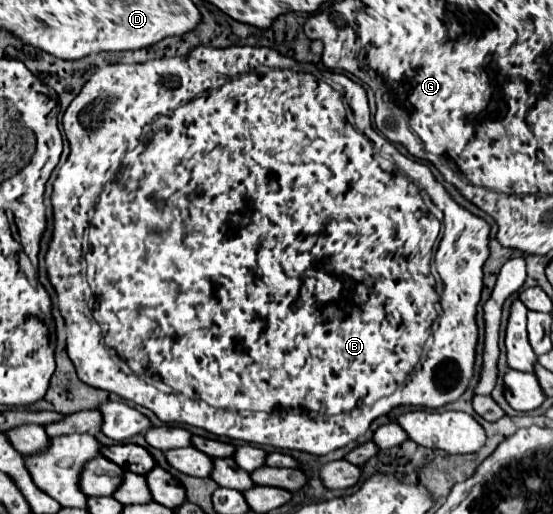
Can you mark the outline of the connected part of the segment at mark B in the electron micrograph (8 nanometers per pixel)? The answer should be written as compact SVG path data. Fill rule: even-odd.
M233 45L233 47L225 47L225 49L215 49L215 47L197 47L197 49L195 49L195 51L191 51L191 53L189 53L189 55L187 55L187 57L171 57L171 59L167 59L167 57L163 57L163 59L153 59L153 61L147 61L147 63L133 63L133 65L127 65L127 63L111 63L111 65L103 65L103 67L99 67L99 68L98 68L98 69L96 69L96 70L95 70L95 71L94 71L94 72L93 72L93 74L92 74L92 75L91 75L91 76L90 76L90 78L89 78L89 81L87 81L87 83L85 83L85 85L83 85L83 89L81 89L81 91L79 91L79 95L77 95L77 96L76 96L76 97L75 97L75 99L73 99L73 101L71 101L71 105L69 105L69 107L67 107L67 111L65 111L65 115L63 115L63 127L65 127L65 135L67 135L67 139L69 139L69 145L71 145L71 153L69 153L69 159L67 159L67 163L65 163L65 165L63 165L63 167L61 167L61 169L59 169L59 177L57 177L57 181L55 181L55 183L53 183L53 193L52 193L52 195L51 195L51 204L52 204L52 207L53 207L53 215L54 215L54 231L53 231L53 236L52 236L52 240L51 240L51 242L50 242L50 245L49 245L49 249L48 249L48 251L47 251L47 254L46 254L46 256L45 256L45 263L46 263L46 270L47 270L47 274L48 274L48 279L49 279L49 281L51 281L51 285L52 285L52 287L55 287L55 291L57 291L57 297L59 297L59 309L61 309L61 315L63 315L63 319L65 319L65 323L67 323L67 353L69 353L69 357L71 357L71 359L73 359L73 365L75 365L75 369L77 369L77 375L79 375L79 379L81 379L81 381L83 381L83 383L89 383L89 385L91 385L91 387L97 387L97 389L105 389L105 391L109 391L109 393L115 393L115 395L119 395L119 397L123 397L123 399L127 399L127 401L133 401L133 403L137 403L137 405L143 405L143 407L147 407L147 409L151 409L151 411L153 411L153 413L155 413L155 415L157 415L157 417L159 417L159 419L161 419L161 421L165 421L165 423L185 423L185 425L193 425L193 427L201 427L201 429L205 429L205 431L209 431L209 433L213 433L213 435L216 435L216 436L217 436L217 437L220 437L220 436L225 436L225 437L228 437L228 438L230 438L230 439L231 439L231 440L241 440L241 441L247 441L247 443L257 443L257 445L271 445L271 447L277 447L277 449L297 449L297 451L305 451L305 453L313 453L313 455L327 455L327 453L331 453L331 451L335 451L335 449L339 449L339 447L345 447L345 445L347 445L347 443L351 443L351 441L355 441L355 439L357 439L357 437L361 437L361 435L365 435L365 433L367 433L367 429L369 429L369 425L371 425L371 421L373 421L373 419L377 419L377 417L379 417L379 415L383 415L383 413L387 413L387 405L385 405L385 403L377 403L377 401L379 401L379 399L383 399L383 397L389 397L389 395L393 395L393 393L395 393L395 391L397 391L397 389L399 389L399 387L401 387L401 385L405 385L405 387L401 387L401 391L399 391L399 403L391 403L391 409L393 409L393 407L399 407L399 405L413 405L413 407L425 407L425 409L439 409L439 407L443 407L443 405L449 405L449 403L451 403L451 401L457 401L457 399L459 399L459 397L461 397L461 395L463 395L463 393L465 393L465 391L467 391L467 387L469 387L469 383L471 383L471 379L473 379L473 373L475 373L475 349L477 349L477 333L479 333L479 331L477 331L477 321L475 321L475 315L477 315L477 303L479 303L479 299L481 299L481 289L483 289L483 263L485 263L485 261L487 261L487 257L489 257L489 233L491 233L491 225L489 225L489 223L487 223L487 221L485 221L485 219L481 219L481 217L477 217L477 215L473 215L473 213L471 213L471 211L469 211L469 209L465 209L465 207L461 207L461 205L459 205L459 203L457 203L457 201L455 201L455 199L453 199L453 197L451 197L451 195L449 195L449 193L447 193L447 189L445 189L445 187L443 187L443 185L441 185L441 183L439 183L439 181L437 181L437 179L435 179L435 175L433 175L433 173L431 173L431 169L429 169L429 167L427 167L427 165L423 165L423 163L419 163L419 161L415 161L415 159L409 159L409 157L403 157L403 155L401 155L401 153L399 153L399 151L397 151L397 149L395 149L395 147L393 147L393 145L391 145L391 143L389 143L389 141L387 141L387 139L385 139L385 137L381 137L381 135L379 135L379 133L375 133L375 131L373 131L373 127L371 127L371 119L370 119L370 116L371 116L371 114L370 114L370 108L369 108L369 103L368 103L368 99L367 99L367 95L366 95L366 91L365 91L365 90L364 90L364 88L363 88L363 87L362 87L362 86L361 86L361 85L360 85L360 84L358 84L358 83L356 83L356 82L355 82L355 81L352 81L352 80L351 80L351 79L349 79L349 77L346 77L346 76L345 76L345 75L341 75L341 73L329 73L329 71L323 71L323 73L321 73L321 75L323 75L323 77L329 77L329 79L331 79L331 81L335 81L335 83L339 83L339 85L341 85L341 87L343 87L343 95L345 95L345 99L347 99L347 101L349 101L349 107L351 107L351 109L353 109L353 115L355 115L355 127L353 127L353 125L351 125L351 123L349 123L349 121L347 121L347 117L345 117L345 105L343 105L343 95L341 95L341 93L339 93L339 91L337 91L337 89L333 89L333 87L331 87L331 85L329 85L329 83L325 83L325 81L323 81L323 79L319 79L319 77L315 77L315 75L311 75L311 73L309 73L309 71L307 71L307 69L305 69L305 65L299 65L299 63L297 63L297 61L295 61L295 59L293 59L293 57L287 57L287 55L281 55L281 53L279 53L279 51L273 51L273 49L271 49L271 47L249 47L249 45L243 45L243 47L241 47L241 45ZM175 101L181 101L181 103L183 103L183 105L179 105L179 107L177 107L177 105L175 105ZM417 187L421 187L421 189L423 189L423 191L425 191L425 193L427 193L427 195L429 195L429 197L431 197L431 199L433 199L433 203L437 203L437 205L439 205L439 207L443 207L443 213L445 213L445 221L443 221L443 229L445 229L445 231L443 231L443 239L441 239L441 243L439 243L439 249L437 249L437 255L435 255L435 256L434 256L434 261L435 261L435 262L434 262L434 263L435 263L435 267L437 267L437 273L439 273L439 277L440 277L440 278L441 278L441 282L440 282L440 284L436 284L436 291L437 291L437 293L438 293L438 295L439 295L439 296L440 296L440 299L439 299L439 297L437 297L437 293L435 293L435 279L433 279L433 275L431 275L431 271L429 271L429 263L431 263L431 257L433 257L433 245L435 245L435 241L437 241L437 235L439 235L439 229L441 229L441 221L439 221L439 219L435 219L435 217L433 217L433 215L431 215L431 213L429 213L429 211L427 211L427 207L425 207L425 199L423 199L423 197L421 197L421 195L420 195L420 191L419 191L419 189L417 189ZM91 209L95 209L95 215L93 215L93 217L89 217L89 211L91 211ZM81 259L85 259L85 263L87 263L87 271L85 271L85 279L83 279L83 267L81 267ZM66 261L67 261L67 262L68 262L68 263L69 263L69 265L71 265L71 266L73 266L73 267L72 267L72 268L73 268L73 270L75 270L75 271L71 271L71 269L67 269L67 267L66 267ZM437 299L439 299L439 303L440 303L440 304L441 304L441 307L443 307L443 313L441 313L441 319L439 319L439 325L437 325L437 326L435 326L435 327L434 327L434 328L435 328L435 329L433 329L433 330L434 330L434 331L433 331L433 334L432 334L432 336L431 336L431 338L430 338L430 339L429 339L429 335L431 335L431 325L433 325L433 321L435 321L435 317L437 317L437 311L435 311L435 303L437 303Z

